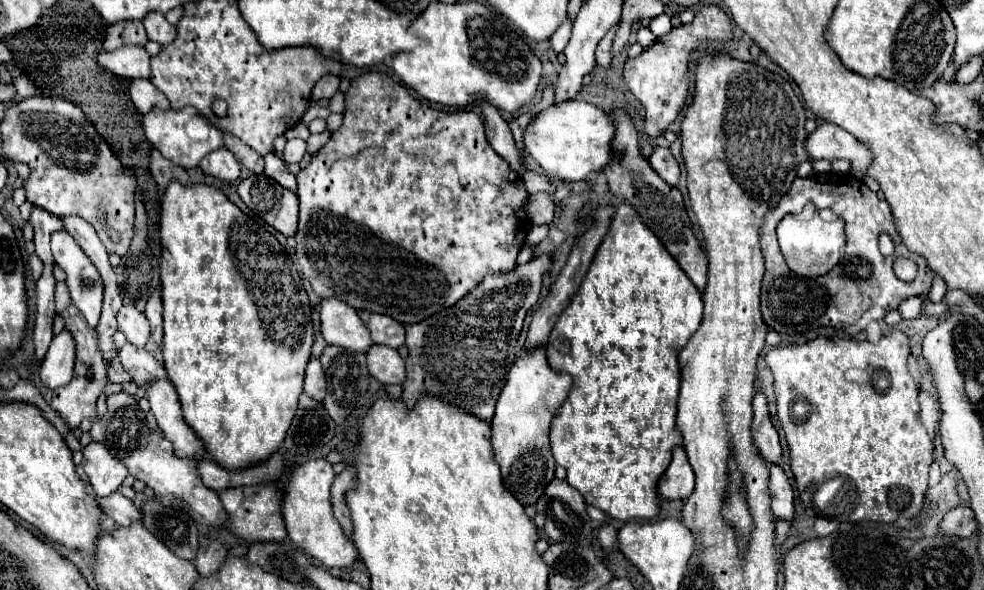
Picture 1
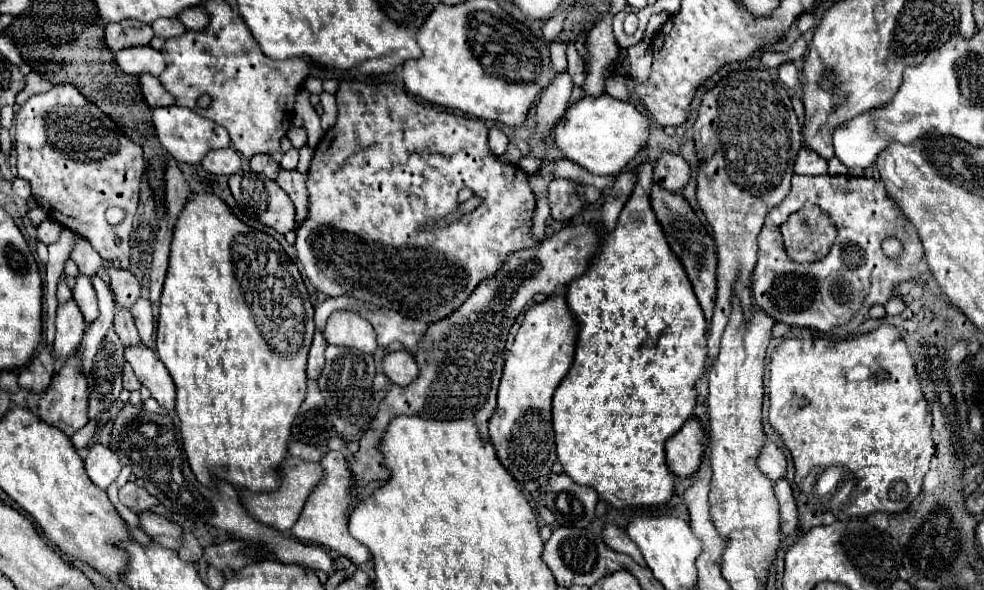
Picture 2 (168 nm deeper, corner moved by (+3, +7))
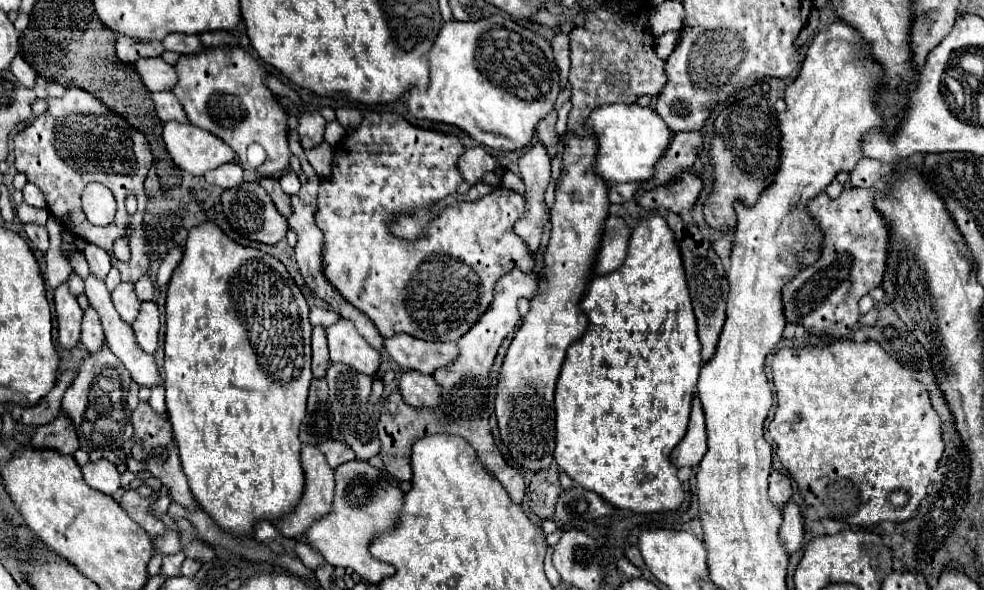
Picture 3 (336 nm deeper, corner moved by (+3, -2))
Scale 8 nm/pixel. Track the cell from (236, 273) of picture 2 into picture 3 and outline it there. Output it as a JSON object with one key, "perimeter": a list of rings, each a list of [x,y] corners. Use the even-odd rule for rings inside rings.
{"perimeter":[[[203,223],[199,227],[193,227],[189,231],[183,261],[173,271],[173,277],[169,281],[167,291],[167,305],[165,305],[165,317],[167,317],[167,331],[165,331],[165,405],[167,405],[167,417],[173,427],[175,443],[179,447],[181,455],[181,467],[187,475],[189,487],[193,497],[199,501],[199,505],[205,509],[205,513],[227,533],[233,533],[241,539],[253,537],[253,527],[257,521],[271,521],[277,523],[281,517],[289,515],[291,509],[297,507],[303,489],[305,489],[305,473],[301,467],[301,441],[299,441],[299,427],[305,417],[305,405],[307,405],[307,389],[311,383],[311,323],[309,323],[309,307],[301,293],[301,289],[295,285],[291,275],[287,273],[285,265],[277,261],[275,257],[253,249],[243,247],[235,241],[231,241],[217,225]]]}

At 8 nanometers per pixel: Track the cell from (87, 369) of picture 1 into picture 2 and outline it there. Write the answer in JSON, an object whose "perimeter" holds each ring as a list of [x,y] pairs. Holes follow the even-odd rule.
{"perimeter":[[[75,352],[73,356],[69,356],[65,360],[61,370],[53,376],[51,386],[47,388],[47,392],[39,400],[37,414],[47,424],[59,428],[67,436],[73,436],[79,428],[83,428],[87,424],[87,420],[89,420],[87,408],[89,408],[89,382],[87,382],[87,376],[83,374],[83,368],[81,368],[81,356],[79,356],[79,352]]]}

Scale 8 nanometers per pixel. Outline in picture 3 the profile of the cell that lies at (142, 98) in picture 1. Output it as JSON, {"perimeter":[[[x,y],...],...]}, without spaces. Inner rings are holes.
{"perimeter":[[[161,91],[161,93],[153,93],[153,101],[155,101],[155,109],[157,115],[163,123],[167,121],[179,121],[179,123],[187,123],[187,115],[183,111],[183,105],[179,103],[179,99],[175,99],[173,91]]]}

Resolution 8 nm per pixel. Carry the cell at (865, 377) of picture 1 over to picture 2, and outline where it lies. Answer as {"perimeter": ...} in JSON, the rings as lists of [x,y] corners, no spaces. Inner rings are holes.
{"perimeter":[[[883,324],[857,338],[831,342],[825,338],[787,338],[771,354],[769,362],[769,422],[781,434],[795,462],[795,484],[813,498],[817,478],[831,466],[843,470],[841,492],[831,502],[831,512],[867,516],[873,512],[897,514],[909,508],[921,492],[921,482],[935,452],[931,426],[927,428],[925,398],[915,374],[913,358],[901,332]]]}

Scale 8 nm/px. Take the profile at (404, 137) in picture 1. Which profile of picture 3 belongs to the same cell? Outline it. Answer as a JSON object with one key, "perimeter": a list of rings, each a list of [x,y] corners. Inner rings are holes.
{"perimeter":[[[365,111],[363,123],[349,131],[345,141],[335,147],[333,179],[321,181],[319,185],[315,213],[315,223],[325,235],[323,263],[327,279],[353,307],[375,323],[385,339],[407,333],[425,341],[457,341],[491,305],[493,287],[499,277],[515,267],[529,273],[535,265],[527,245],[513,233],[515,221],[525,211],[525,199],[511,189],[497,187],[479,199],[479,217],[465,217],[465,229],[455,229],[455,241],[449,241],[449,235],[423,235],[417,241],[399,239],[387,229],[387,223],[395,221],[399,211],[433,205],[457,191],[457,185],[463,183],[457,169],[457,157],[463,153],[463,145],[453,135],[413,127],[397,113],[375,111]]]}

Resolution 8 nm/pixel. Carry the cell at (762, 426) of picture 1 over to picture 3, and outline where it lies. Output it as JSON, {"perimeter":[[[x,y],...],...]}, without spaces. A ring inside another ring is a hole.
{"perimeter":[[[773,471],[769,477],[769,499],[773,505],[783,507],[789,499],[791,499],[791,483],[785,475],[781,475],[779,471]]]}

